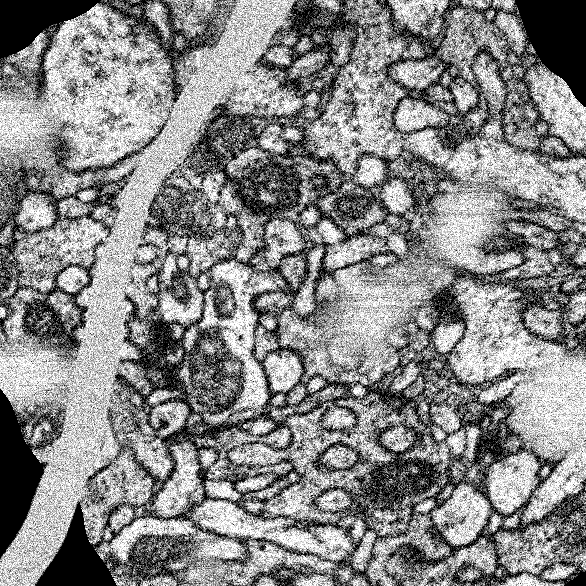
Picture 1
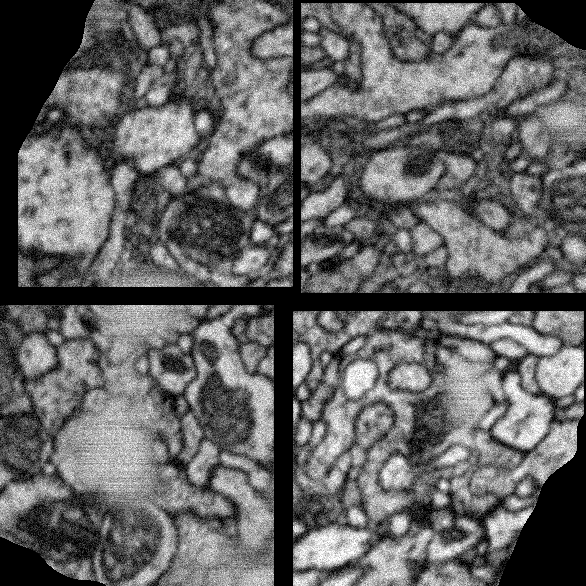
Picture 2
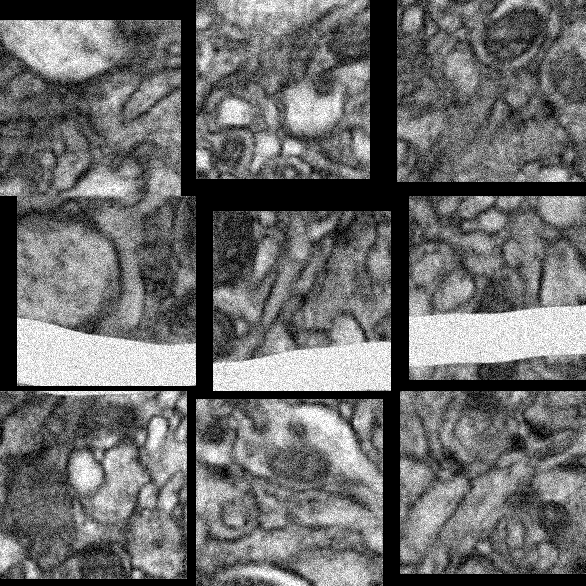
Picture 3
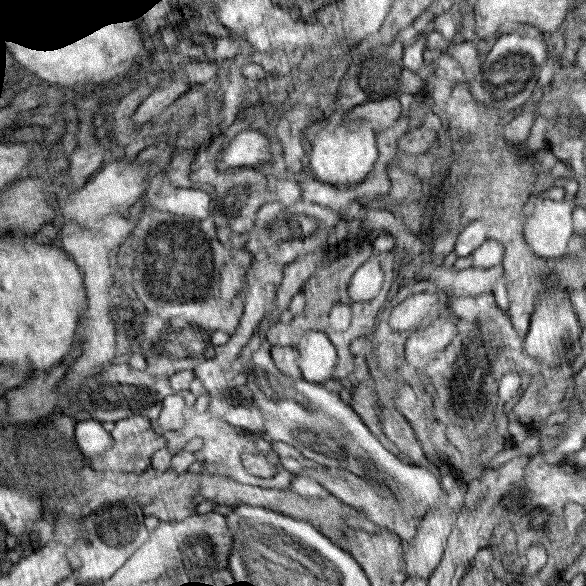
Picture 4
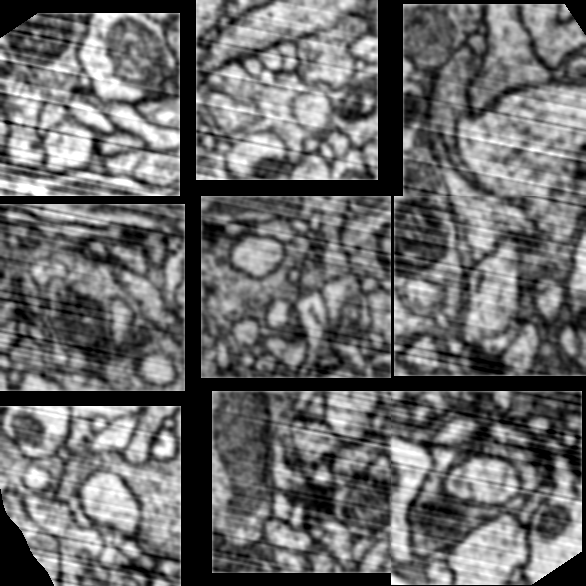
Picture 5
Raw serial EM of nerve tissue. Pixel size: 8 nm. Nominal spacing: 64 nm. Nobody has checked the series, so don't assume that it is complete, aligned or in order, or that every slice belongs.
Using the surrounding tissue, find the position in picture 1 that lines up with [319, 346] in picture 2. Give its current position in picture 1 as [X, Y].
[317, 370]

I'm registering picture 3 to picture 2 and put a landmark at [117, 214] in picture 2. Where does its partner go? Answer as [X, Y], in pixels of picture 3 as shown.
[125, 260]

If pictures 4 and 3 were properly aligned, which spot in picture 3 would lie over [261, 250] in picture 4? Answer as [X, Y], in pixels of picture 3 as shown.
[291, 229]

